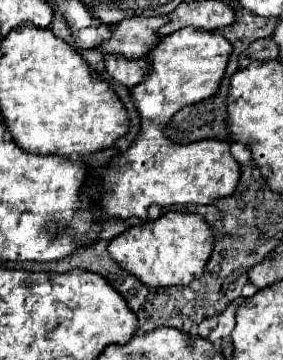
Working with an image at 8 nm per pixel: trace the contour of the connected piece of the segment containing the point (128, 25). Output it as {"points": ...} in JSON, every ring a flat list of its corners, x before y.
{"points":[[130,17,110,25,110,39,102,41,96,51,102,55,116,53,126,59,146,57,148,51,158,43,156,29,166,25,166,17]]}

